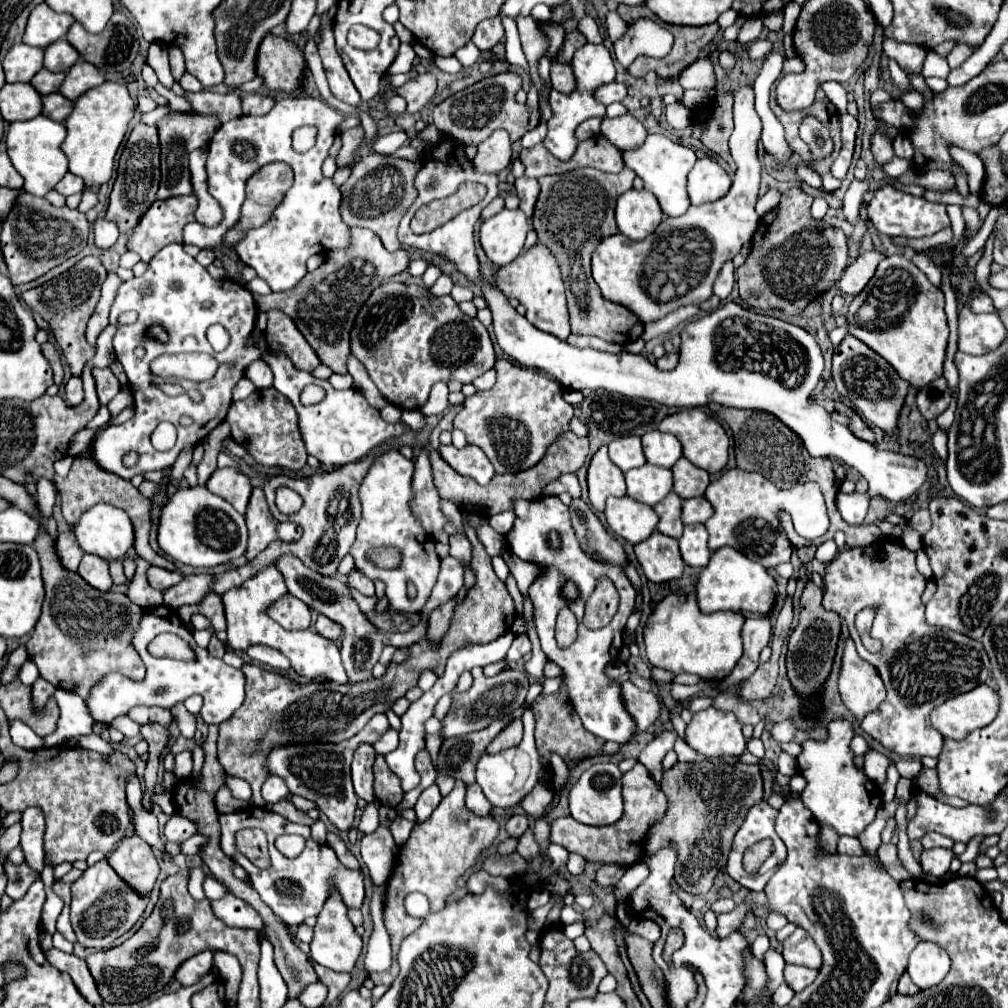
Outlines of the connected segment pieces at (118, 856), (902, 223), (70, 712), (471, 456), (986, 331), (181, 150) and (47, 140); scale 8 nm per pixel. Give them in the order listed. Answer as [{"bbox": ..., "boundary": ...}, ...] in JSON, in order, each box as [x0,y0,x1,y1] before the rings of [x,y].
[{"bbox":[108,835,160,895],"boundary":[[[138,835],[124,837],[110,853],[108,863],[128,885],[132,885],[142,895],[150,893],[160,873],[160,865],[152,853],[152,847]]]},{"bbox":[868,185,950,239],"boundary":[[[884,185],[876,191],[874,199],[868,203],[868,219],[872,221],[878,233],[888,237],[908,237],[908,239],[934,235],[936,231],[950,225],[950,219],[942,203],[932,203],[932,201],[926,201],[924,197],[902,193],[892,185]]]},{"bbox":[44,689,94,747],"boundary":[[[56,689],[54,697],[56,697],[58,707],[60,707],[60,719],[58,719],[56,733],[44,737],[44,745],[46,747],[60,745],[64,739],[74,737],[74,735],[88,735],[88,733],[92,733],[94,719],[90,717],[82,697],[78,697],[76,693],[70,693],[66,689]]]},{"bbox":[438,445,494,485],"boundary":[[[440,445],[438,453],[442,453],[442,459],[456,473],[460,473],[464,477],[472,477],[480,485],[486,485],[494,475],[494,467],[480,447],[466,445],[464,449],[456,449],[452,445]]]},{"bbox":[958,301,1006,355],"boundary":[[[967,301],[958,313],[958,351],[982,355],[996,349],[1006,331],[1002,323],[994,323],[994,315],[976,315]]]},{"bbox":[156,111,220,199],"boundary":[[[170,111],[164,119],[156,123],[158,137],[160,137],[160,189],[158,197],[168,199],[174,195],[190,195],[192,185],[190,185],[190,171],[188,171],[188,155],[190,151],[198,147],[206,147],[214,131],[218,129],[220,121],[216,115],[202,115],[196,111]]]},{"bbox":[4,115,68,197],"boundary":[[[38,115],[30,121],[16,121],[10,123],[4,141],[8,147],[8,157],[14,169],[24,177],[24,191],[36,197],[44,197],[68,171],[66,155],[60,149],[60,143],[66,137],[66,127],[62,123],[50,121],[44,115]]]}]

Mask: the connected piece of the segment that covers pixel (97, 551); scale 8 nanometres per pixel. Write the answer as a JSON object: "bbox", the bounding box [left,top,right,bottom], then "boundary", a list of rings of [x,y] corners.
{"bbox":[74,503,134,561],"boundary":[[[104,503],[84,511],[74,525],[74,533],[84,553],[98,555],[106,561],[122,559],[134,543],[134,529],[128,515]]]}

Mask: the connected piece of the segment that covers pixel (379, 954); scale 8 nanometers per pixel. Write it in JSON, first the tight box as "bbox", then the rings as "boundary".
{"bbox":[364,887,392,971],"boundary":[[[374,887],[374,895],[372,895],[372,921],[374,921],[374,933],[368,941],[368,949],[366,949],[366,959],[364,965],[368,971],[384,971],[390,967],[392,963],[392,955],[390,955],[390,937],[386,933],[386,925],[382,921],[382,901],[380,901],[380,891],[378,887]]]}

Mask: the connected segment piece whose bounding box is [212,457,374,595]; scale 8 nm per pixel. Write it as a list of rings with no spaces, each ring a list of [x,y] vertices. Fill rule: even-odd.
[[[368,457],[362,463],[348,463],[348,465],[340,467],[338,471],[332,471],[332,473],[326,473],[326,475],[318,475],[316,473],[316,475],[310,475],[306,479],[292,479],[292,477],[284,477],[284,475],[268,479],[266,485],[264,485],[264,493],[266,493],[266,499],[268,499],[268,505],[270,505],[270,511],[272,511],[274,519],[282,521],[282,523],[294,521],[294,523],[302,525],[302,529],[304,529],[302,537],[298,541],[290,541],[290,543],[286,543],[286,541],[272,541],[258,557],[254,557],[252,561],[246,561],[242,567],[234,567],[234,569],[230,569],[226,573],[218,573],[212,591],[222,595],[222,593],[226,593],[232,587],[242,585],[246,579],[250,579],[260,569],[268,567],[268,563],[272,563],[282,553],[292,553],[292,555],[300,557],[300,561],[306,567],[314,569],[320,575],[336,575],[338,563],[350,551],[350,547],[352,547],[352,543],[356,539],[356,525],[360,521],[358,487],[360,487],[362,477],[366,475],[366,471],[368,471],[372,461],[374,461],[374,457]],[[278,487],[290,487],[304,499],[304,505],[302,505],[302,509],[298,513],[284,515],[284,513],[278,511],[278,507],[274,503]]]

